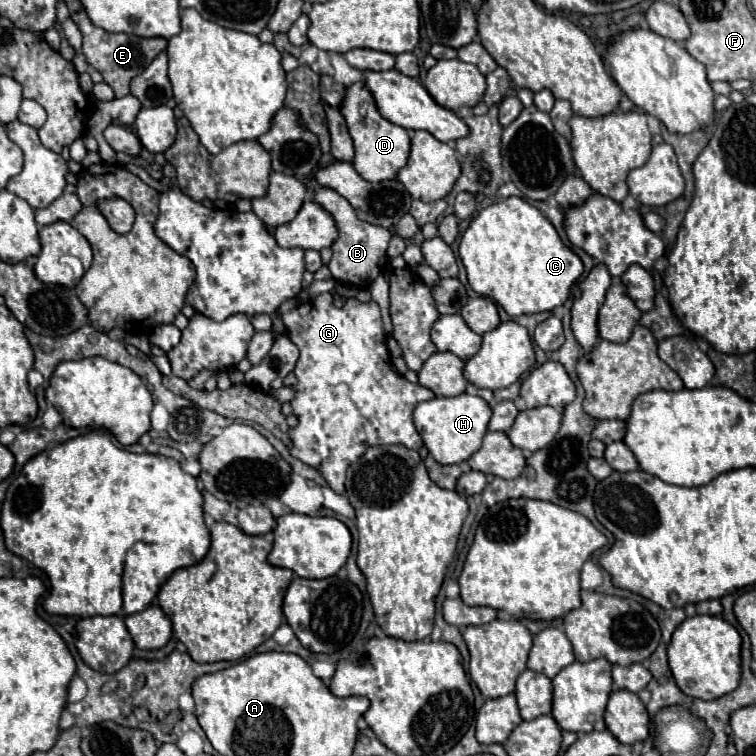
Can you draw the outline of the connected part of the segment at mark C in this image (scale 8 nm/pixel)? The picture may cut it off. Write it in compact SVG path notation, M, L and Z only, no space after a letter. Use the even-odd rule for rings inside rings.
M511 196L507 200L483 208L477 214L477 218L471 220L469 228L461 236L459 256L467 270L469 286L477 294L497 302L509 316L537 314L561 306L569 298L569 290L573 282L583 274L583 264L579 256L561 242L551 222L543 218L535 206L531 206L527 200L517 196Z

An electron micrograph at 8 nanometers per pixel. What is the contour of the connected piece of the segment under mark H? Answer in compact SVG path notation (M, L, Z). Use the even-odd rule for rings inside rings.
M459 394L453 398L433 398L417 404L413 410L413 422L423 438L425 448L439 464L459 464L479 450L491 418L489 404L477 394Z

